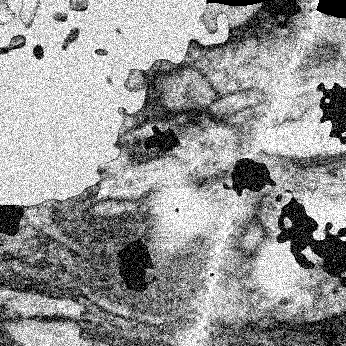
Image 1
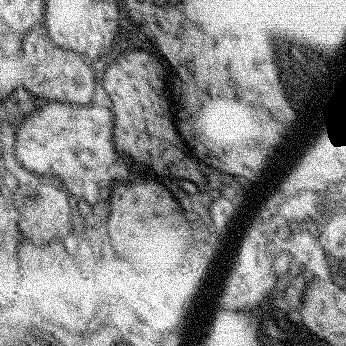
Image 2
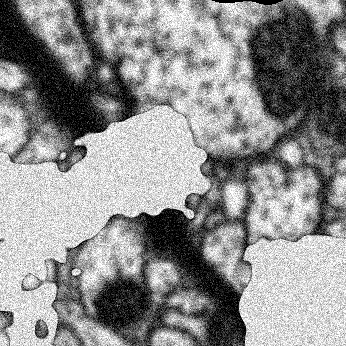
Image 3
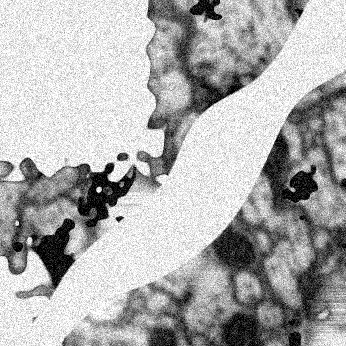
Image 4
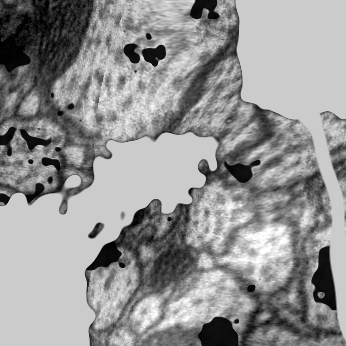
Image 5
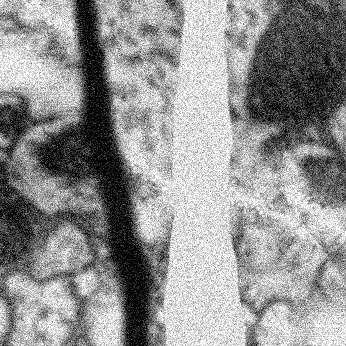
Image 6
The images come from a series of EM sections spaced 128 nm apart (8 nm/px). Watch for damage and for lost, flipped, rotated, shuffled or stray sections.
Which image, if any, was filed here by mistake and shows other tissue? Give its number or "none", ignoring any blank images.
1

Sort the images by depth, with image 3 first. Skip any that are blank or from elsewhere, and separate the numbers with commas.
3, 5, 4, 2, 6

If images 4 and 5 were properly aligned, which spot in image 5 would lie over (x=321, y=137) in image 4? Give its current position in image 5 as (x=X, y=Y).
(x=66, y=164)

